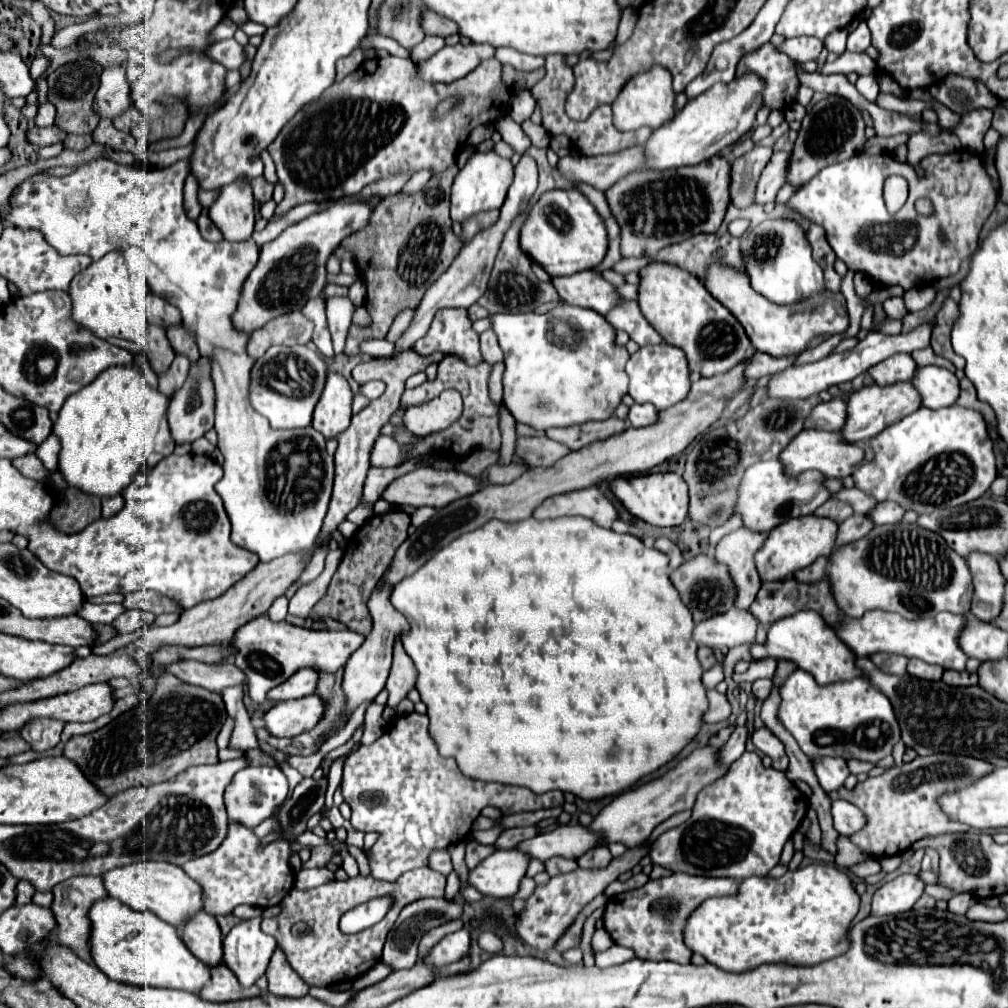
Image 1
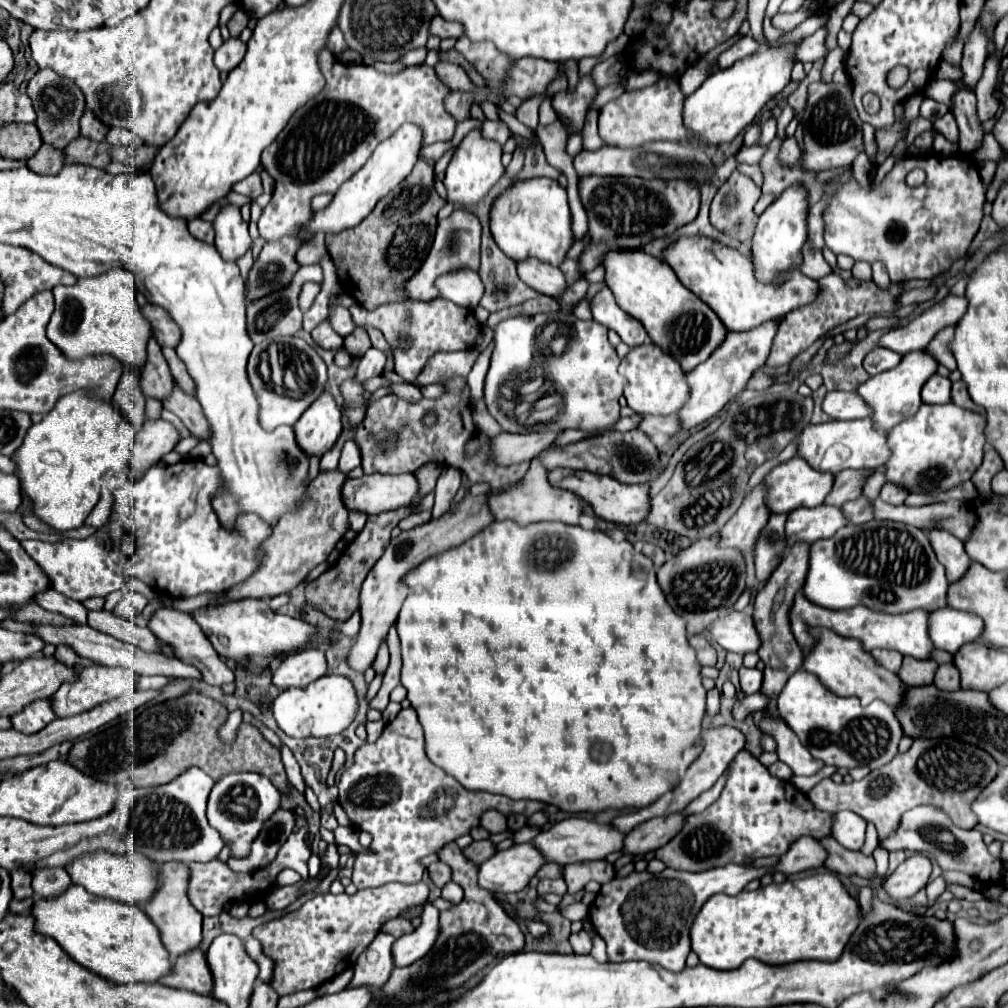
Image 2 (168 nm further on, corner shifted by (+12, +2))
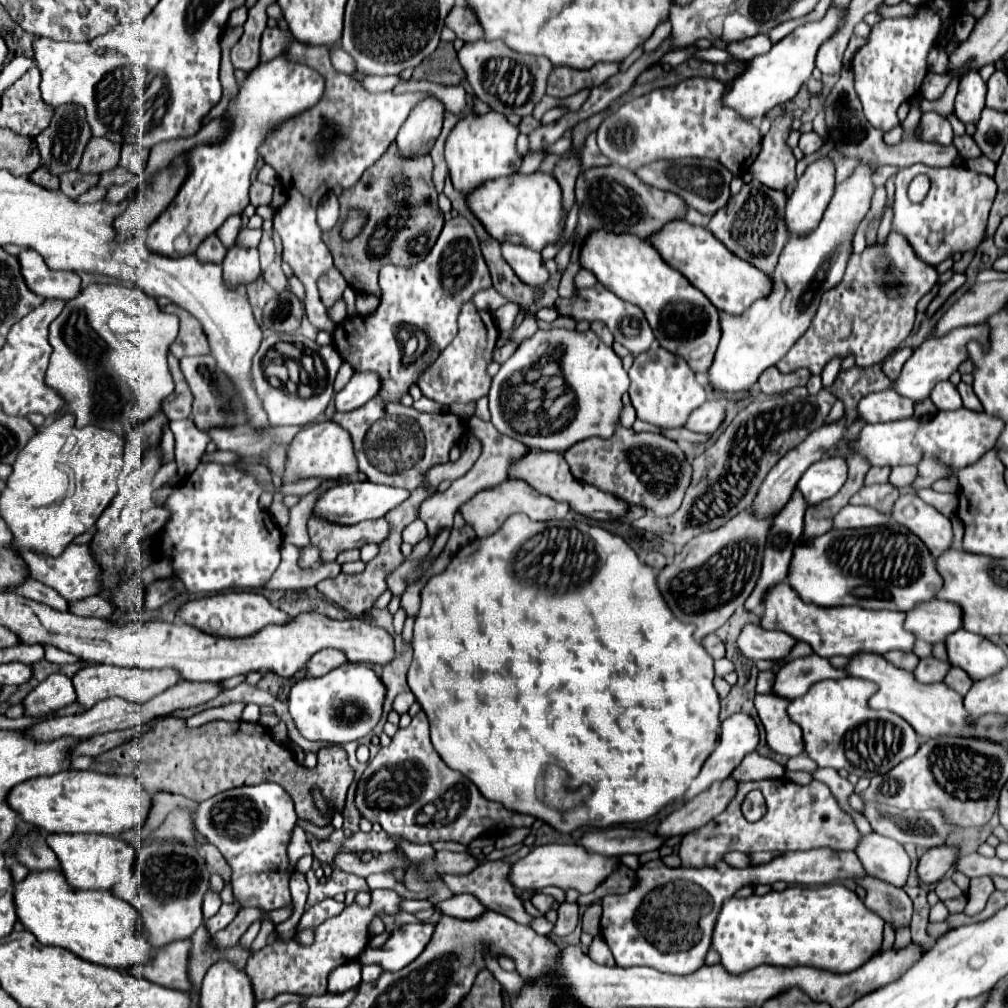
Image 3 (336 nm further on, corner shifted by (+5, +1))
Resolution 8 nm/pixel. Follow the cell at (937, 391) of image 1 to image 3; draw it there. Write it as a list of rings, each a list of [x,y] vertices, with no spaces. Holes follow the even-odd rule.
[[[941,381],[935,385],[931,391],[931,401],[937,409],[959,409],[961,407],[961,397],[957,393],[957,387],[951,381]]]

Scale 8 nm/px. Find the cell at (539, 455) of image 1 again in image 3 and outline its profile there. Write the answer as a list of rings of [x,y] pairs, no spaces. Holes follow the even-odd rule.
[[[619,427],[615,437],[591,437],[575,443],[563,453],[575,479],[591,483],[607,493],[625,499],[629,505],[643,505],[655,515],[665,517],[679,509],[685,489],[691,481],[691,465],[687,463],[679,445],[659,433],[635,433],[633,429]]]

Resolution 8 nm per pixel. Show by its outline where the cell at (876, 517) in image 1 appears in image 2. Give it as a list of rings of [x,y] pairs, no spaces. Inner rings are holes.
[[[888,482],[888,484],[884,484],[884,488],[880,492],[880,498],[884,502],[888,502],[888,504],[904,504],[904,500],[906,500],[908,494],[910,494],[908,488],[904,488],[900,484],[890,484]]]

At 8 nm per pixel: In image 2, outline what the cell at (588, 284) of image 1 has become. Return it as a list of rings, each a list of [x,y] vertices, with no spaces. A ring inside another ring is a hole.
[[[526,258],[526,260],[516,262],[516,272],[524,284],[528,284],[540,294],[558,298],[564,292],[566,282],[564,282],[562,272],[548,262]]]

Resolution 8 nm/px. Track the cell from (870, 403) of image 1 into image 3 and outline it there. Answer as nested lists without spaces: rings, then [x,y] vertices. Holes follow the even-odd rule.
[[[981,323],[981,325],[971,325],[971,327],[959,327],[959,329],[947,333],[947,335],[941,337],[941,339],[923,341],[923,343],[913,351],[913,355],[911,355],[909,361],[905,363],[901,375],[899,375],[897,381],[891,385],[891,389],[895,389],[901,397],[911,399],[913,403],[923,403],[925,399],[929,399],[931,389],[933,389],[939,381],[949,379],[949,375],[951,375],[953,371],[957,371],[959,363],[967,359],[967,343],[969,343],[971,339],[979,339],[981,343],[985,343],[985,341],[987,341],[987,333],[989,333],[989,327],[987,327],[985,323]]]

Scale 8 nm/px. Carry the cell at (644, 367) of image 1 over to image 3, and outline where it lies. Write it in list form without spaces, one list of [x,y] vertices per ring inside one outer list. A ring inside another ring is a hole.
[[[657,343],[633,359],[629,379],[629,397],[637,411],[637,417],[655,427],[683,427],[689,413],[707,401],[707,393],[697,381],[697,375],[691,371],[691,367],[679,355],[669,353]]]

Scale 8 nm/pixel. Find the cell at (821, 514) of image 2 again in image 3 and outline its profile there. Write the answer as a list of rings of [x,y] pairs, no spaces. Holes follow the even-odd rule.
[[[845,505],[835,517],[833,517],[833,529],[855,529],[855,527],[873,527],[887,523],[889,517],[871,509],[871,507],[853,507]]]

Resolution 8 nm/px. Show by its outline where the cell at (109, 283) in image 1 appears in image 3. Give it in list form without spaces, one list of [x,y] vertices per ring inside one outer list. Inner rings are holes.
[[[91,283],[75,299],[65,303],[65,309],[49,327],[49,343],[53,347],[53,353],[47,369],[47,385],[55,387],[67,399],[65,413],[75,413],[77,427],[99,425],[103,429],[119,433],[119,425],[123,425],[125,421],[127,423],[145,421],[151,415],[155,415],[155,411],[161,407],[161,399],[173,393],[175,385],[167,369],[167,355],[169,345],[175,341],[177,333],[179,333],[179,319],[175,315],[163,313],[157,301],[151,299],[141,289]],[[117,311],[133,319],[129,321],[129,333],[117,333],[109,327],[109,317]],[[105,387],[111,387],[117,393],[117,399],[105,399]]]

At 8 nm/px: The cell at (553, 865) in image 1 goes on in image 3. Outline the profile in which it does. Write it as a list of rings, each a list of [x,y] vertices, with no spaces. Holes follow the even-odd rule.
[[[535,893],[535,895],[531,897],[531,901],[533,901],[533,905],[535,905],[539,911],[543,911],[543,913],[547,913],[549,909],[557,909],[557,907],[559,907],[559,901],[553,899],[551,895],[545,895],[545,893]]]

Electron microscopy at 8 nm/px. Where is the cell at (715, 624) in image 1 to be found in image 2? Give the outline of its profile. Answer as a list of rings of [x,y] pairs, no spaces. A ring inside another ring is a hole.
[[[730,612],[722,616],[708,628],[708,632],[712,640],[728,652],[750,654],[760,648],[760,636],[754,628],[754,620],[746,612]]]

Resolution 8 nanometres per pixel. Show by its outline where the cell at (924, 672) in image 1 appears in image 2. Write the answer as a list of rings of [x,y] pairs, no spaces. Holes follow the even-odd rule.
[[[904,656],[904,664],[898,676],[908,686],[926,686],[932,684],[936,668],[938,664],[934,660],[916,660],[912,656]]]

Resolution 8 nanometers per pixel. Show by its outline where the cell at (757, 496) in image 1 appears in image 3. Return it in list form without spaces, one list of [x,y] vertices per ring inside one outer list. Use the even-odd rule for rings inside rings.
[[[841,457],[821,459],[813,463],[797,483],[797,489],[803,493],[807,505],[821,503],[837,495],[847,479],[847,463]]]

